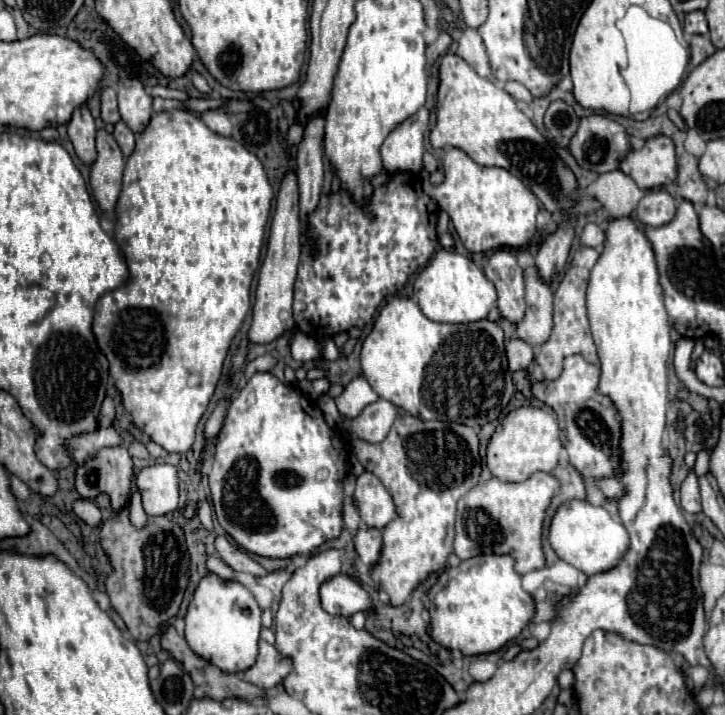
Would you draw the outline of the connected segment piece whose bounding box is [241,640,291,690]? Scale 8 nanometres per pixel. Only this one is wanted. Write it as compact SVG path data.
M259 640L257 662L251 668L247 668L241 676L243 680L265 690L265 688L273 688L275 684L279 684L283 676L287 676L289 670L291 670L291 662L279 656L275 646L267 644L265 640Z

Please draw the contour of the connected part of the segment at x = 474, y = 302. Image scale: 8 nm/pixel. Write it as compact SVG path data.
M441 248L427 262L427 266L419 272L413 282L413 292L421 312L433 322L477 322L487 318L489 310L495 306L497 294L495 286L487 280L487 276L469 260L455 250Z

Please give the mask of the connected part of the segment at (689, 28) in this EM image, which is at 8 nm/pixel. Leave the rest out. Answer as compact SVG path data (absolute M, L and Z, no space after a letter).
M701 10L689 12L685 16L685 32L687 34L709 34L707 20L705 20L705 14Z

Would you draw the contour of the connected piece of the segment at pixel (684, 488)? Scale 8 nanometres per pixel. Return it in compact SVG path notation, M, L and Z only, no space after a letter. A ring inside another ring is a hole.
M693 454L687 456L687 462L689 462L691 468L689 468L687 478L685 478L683 484L681 484L681 508L683 508L685 512L697 514L697 512L701 512L701 496L699 496L697 476L695 476L695 472L693 472L693 462L695 462Z

